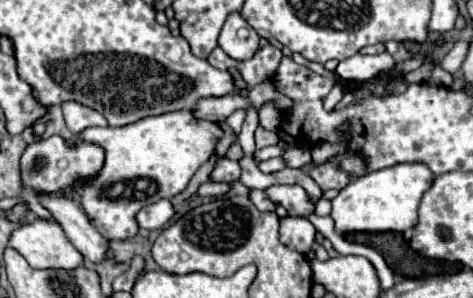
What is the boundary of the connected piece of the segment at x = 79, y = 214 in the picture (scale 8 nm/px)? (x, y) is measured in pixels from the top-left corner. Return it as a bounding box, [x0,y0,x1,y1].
[37,194,109,264]

